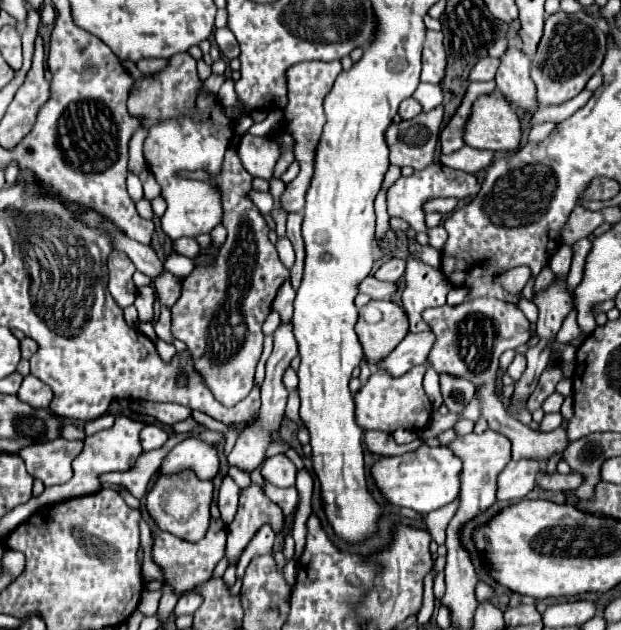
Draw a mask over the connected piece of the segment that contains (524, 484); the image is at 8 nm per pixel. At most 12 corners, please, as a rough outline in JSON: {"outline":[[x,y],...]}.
{"outline":[[511,461],[499,475],[497,499],[523,499],[535,487],[539,461]]}

